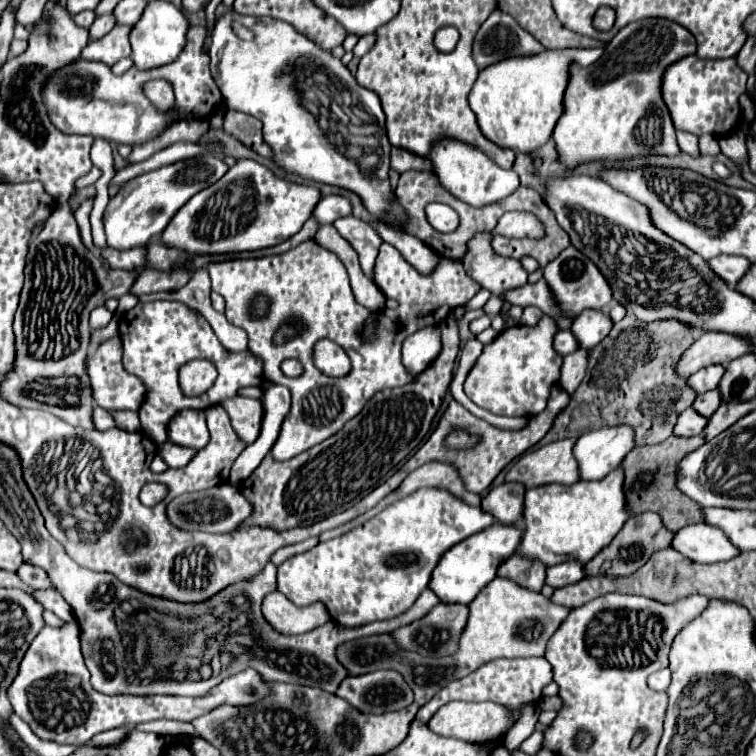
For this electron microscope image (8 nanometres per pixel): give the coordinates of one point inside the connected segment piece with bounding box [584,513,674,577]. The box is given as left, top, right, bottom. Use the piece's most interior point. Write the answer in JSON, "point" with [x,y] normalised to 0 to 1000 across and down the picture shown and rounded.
{"point":[851,706]}

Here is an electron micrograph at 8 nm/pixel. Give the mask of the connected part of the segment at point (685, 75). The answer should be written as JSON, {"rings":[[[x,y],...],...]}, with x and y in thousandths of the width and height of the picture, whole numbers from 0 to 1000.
{"rings":[[[907,73],[884,86],[876,102],[876,128],[886,147],[894,171],[918,179],[963,179],[971,176],[971,152],[979,152],[976,128],[987,120],[989,99],[974,86],[974,78],[934,81],[921,73]]]}

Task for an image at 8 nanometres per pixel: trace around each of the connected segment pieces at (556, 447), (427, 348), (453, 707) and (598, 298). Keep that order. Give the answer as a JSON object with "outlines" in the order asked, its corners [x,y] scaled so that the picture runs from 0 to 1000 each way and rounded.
{"outlines":[[[[741,581],[725,586],[680,610],[667,636],[690,639],[696,647],[714,642],[757,642],[765,636],[765,612],[757,602],[762,581]]],[[[565,431],[532,454],[532,483],[540,488],[540,493],[553,496],[561,491],[574,475],[577,467],[582,467],[582,433]]],[[[598,927],[587,935],[582,935],[574,948],[566,954],[566,962],[579,970],[579,972],[590,972],[590,975],[603,975],[603,978],[614,978],[614,980],[624,983],[635,983],[635,980],[653,980],[661,978],[672,970],[672,964],[680,959],[680,943],[677,938],[669,938],[667,933],[659,930],[614,930],[614,927]]],[[[757,324],[720,353],[720,369],[725,374],[725,382],[730,382],[730,393],[735,393],[735,403],[741,403],[741,409],[746,409],[746,414],[751,414],[751,419],[757,422],[765,419],[772,409],[802,411],[812,398],[807,377],[791,358],[791,353]]]]}

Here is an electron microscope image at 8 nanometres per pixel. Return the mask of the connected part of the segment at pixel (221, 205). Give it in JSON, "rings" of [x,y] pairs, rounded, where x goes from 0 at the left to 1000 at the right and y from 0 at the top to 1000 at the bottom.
{"rings":[[[312,210],[312,218],[304,221],[286,245],[259,255],[259,261],[228,287],[212,316],[217,324],[249,329],[249,335],[275,337],[362,327],[397,306],[397,300],[413,287],[421,263],[423,253],[410,245],[381,242],[333,210]]]}

